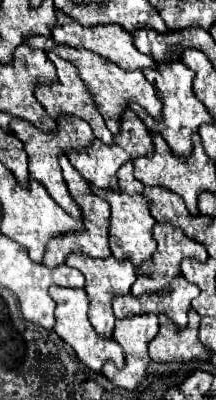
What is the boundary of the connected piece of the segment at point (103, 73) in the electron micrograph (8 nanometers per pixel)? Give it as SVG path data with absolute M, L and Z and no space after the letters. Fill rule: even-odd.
M31 36L31 38L27 38L27 44L29 44L31 48L43 50L43 52L51 50L51 52L55 52L57 56L61 56L61 58L69 60L71 64L75 64L75 68L77 68L79 76L83 78L83 82L91 88L91 94L93 94L93 98L95 98L95 104L97 104L99 112L103 114L107 128L109 128L113 134L117 134L117 132L121 130L121 128L119 128L119 126L121 126L121 116L123 116L123 112L129 108L129 102L139 104L149 116L153 116L155 120L161 120L163 104L161 104L161 100L157 98L157 92L155 92L153 84L147 82L147 78L143 76L141 70L125 72L125 70L121 70L119 66L115 66L113 62L97 56L95 52L77 50L77 48L59 46L59 44L49 44L49 42L53 42L53 40L51 40L51 38L43 38L43 36ZM47 46L49 46L49 48L47 48Z

